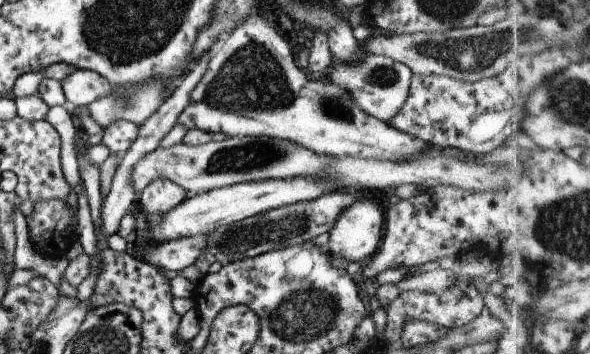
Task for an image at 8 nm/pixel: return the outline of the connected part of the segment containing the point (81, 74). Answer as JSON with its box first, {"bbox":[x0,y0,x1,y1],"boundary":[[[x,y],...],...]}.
{"bbox":[60,69,114,109],"boundary":[[[76,69],[73,74],[60,82],[67,106],[74,109],[88,107],[92,102],[109,96],[114,86],[100,74],[87,69]]]}

